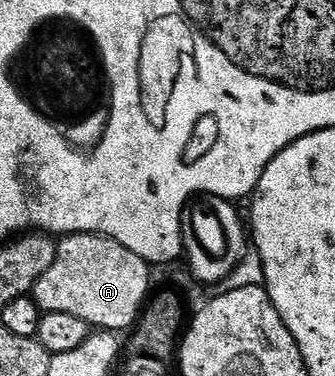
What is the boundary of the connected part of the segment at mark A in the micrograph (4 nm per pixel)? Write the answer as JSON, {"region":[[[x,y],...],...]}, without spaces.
{"region":[[[66,234],[57,242],[55,264],[39,276],[31,296],[42,312],[68,312],[70,316],[79,316],[79,320],[87,320],[87,324],[98,331],[122,332],[136,323],[150,297],[149,270],[150,263],[135,256],[131,248],[123,248],[123,244],[104,238],[102,234]]]}

